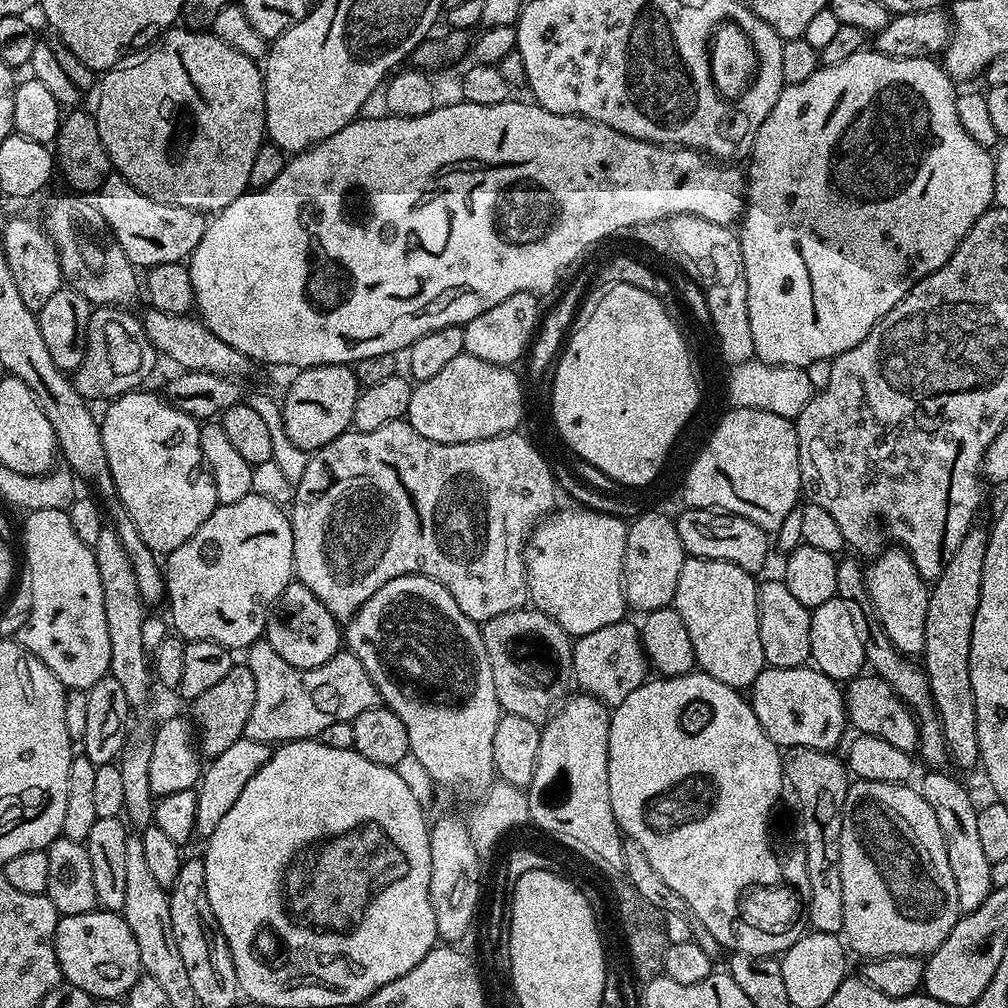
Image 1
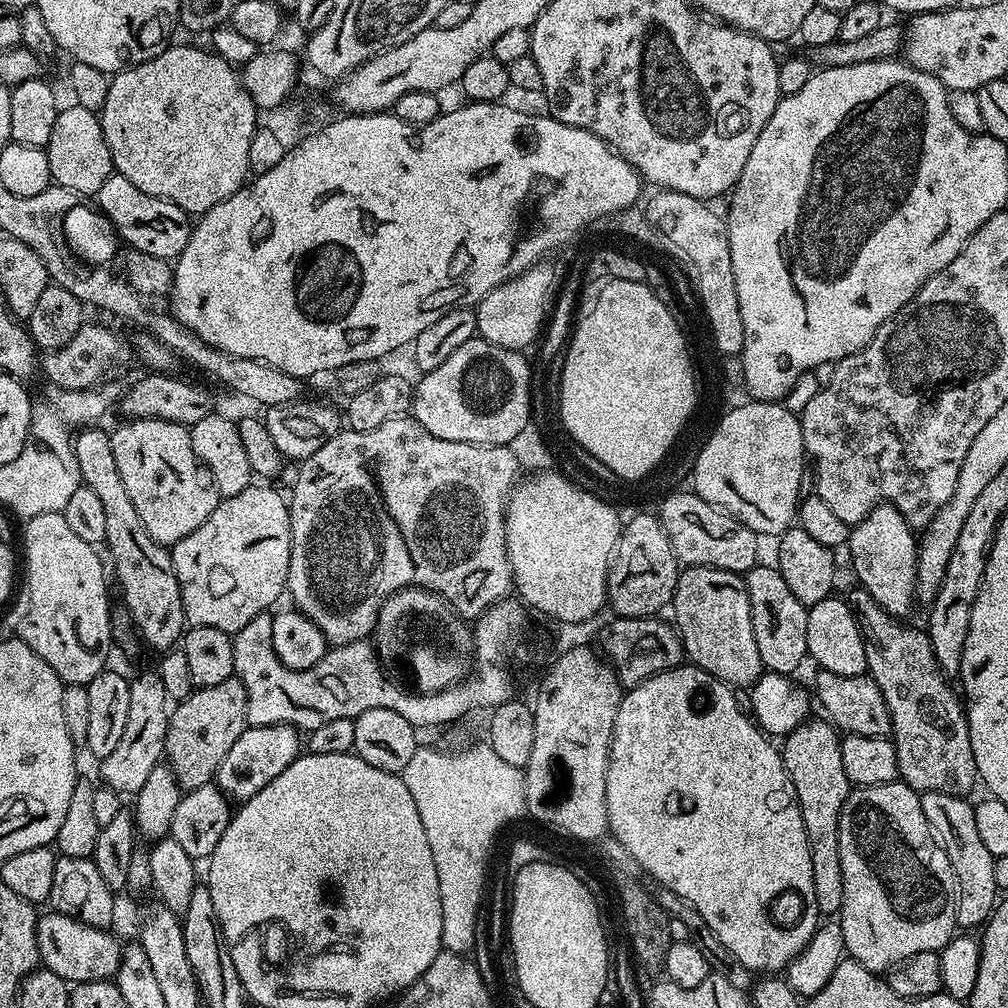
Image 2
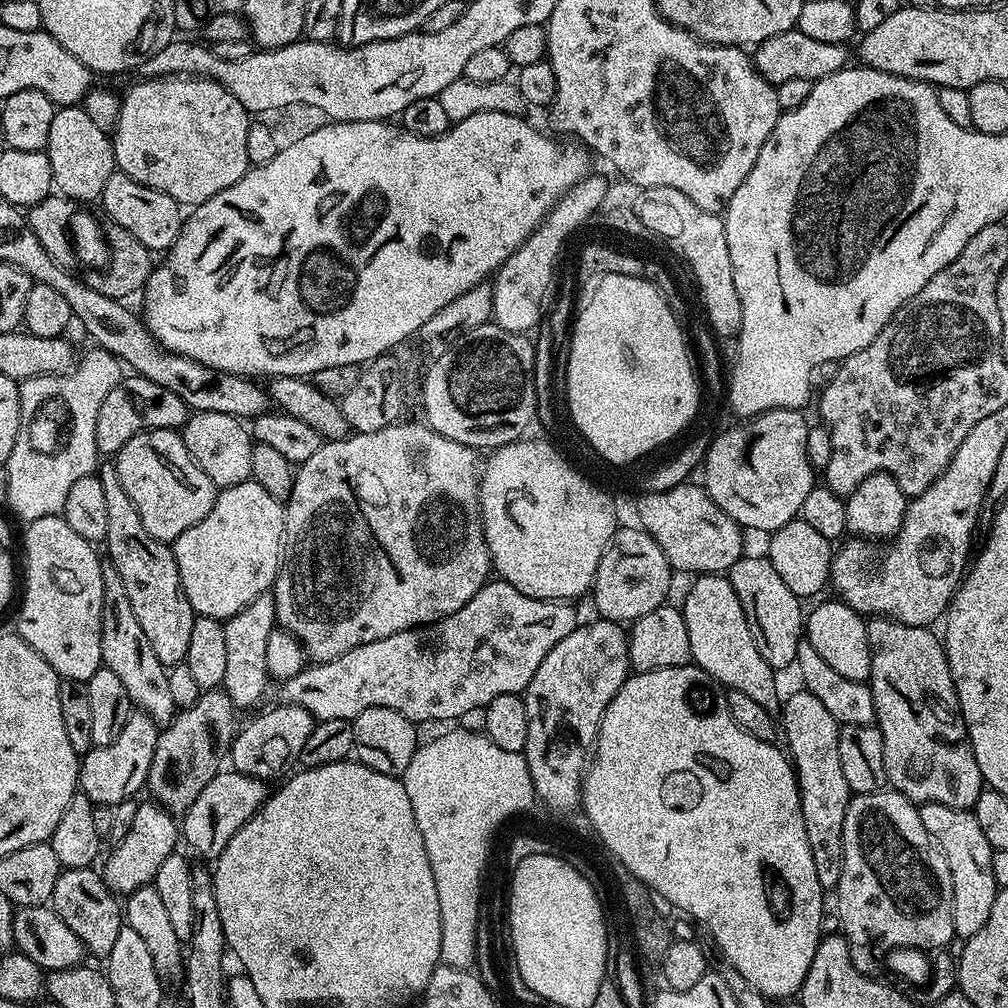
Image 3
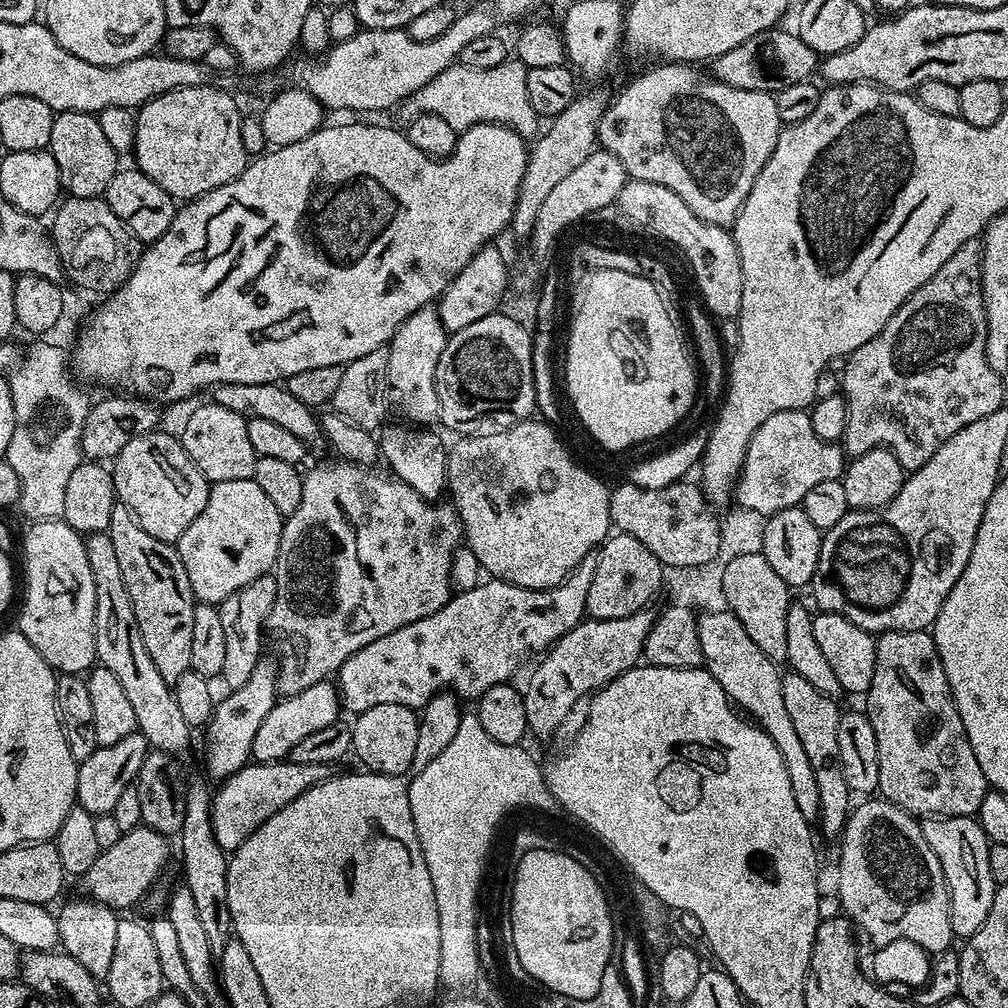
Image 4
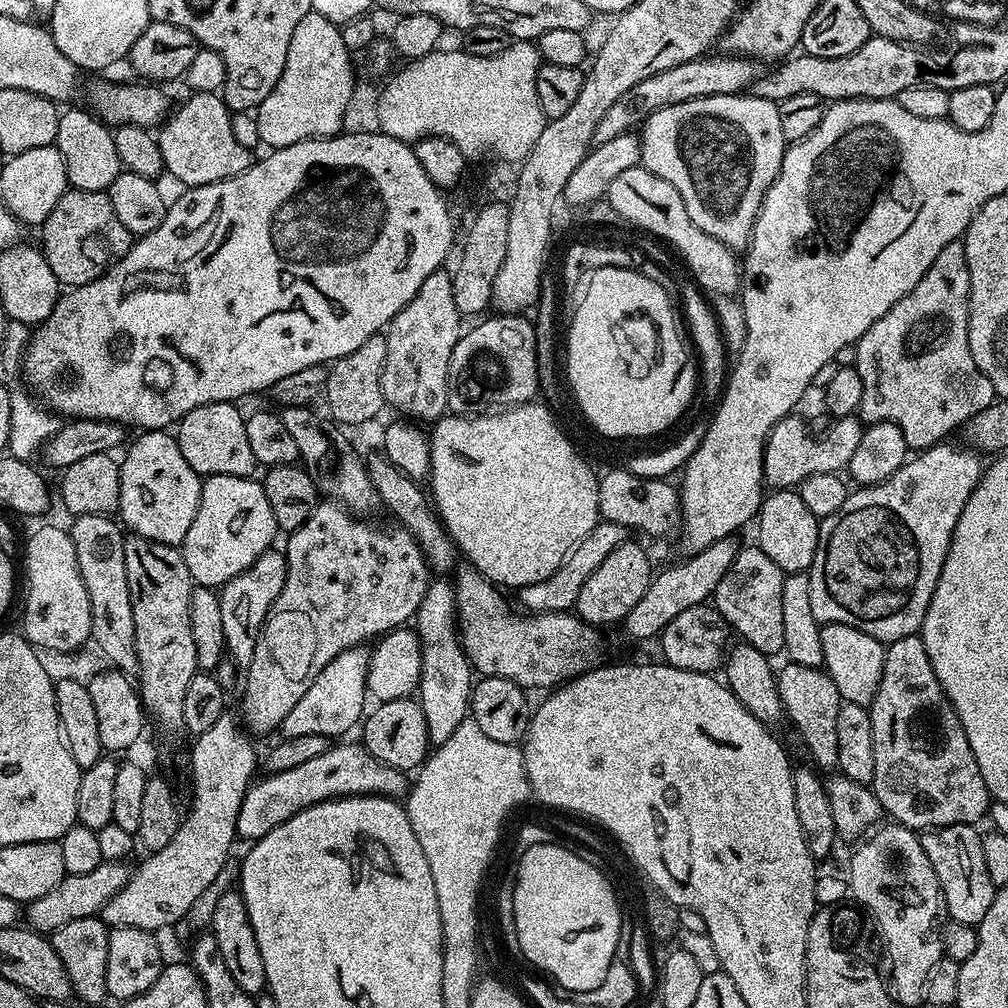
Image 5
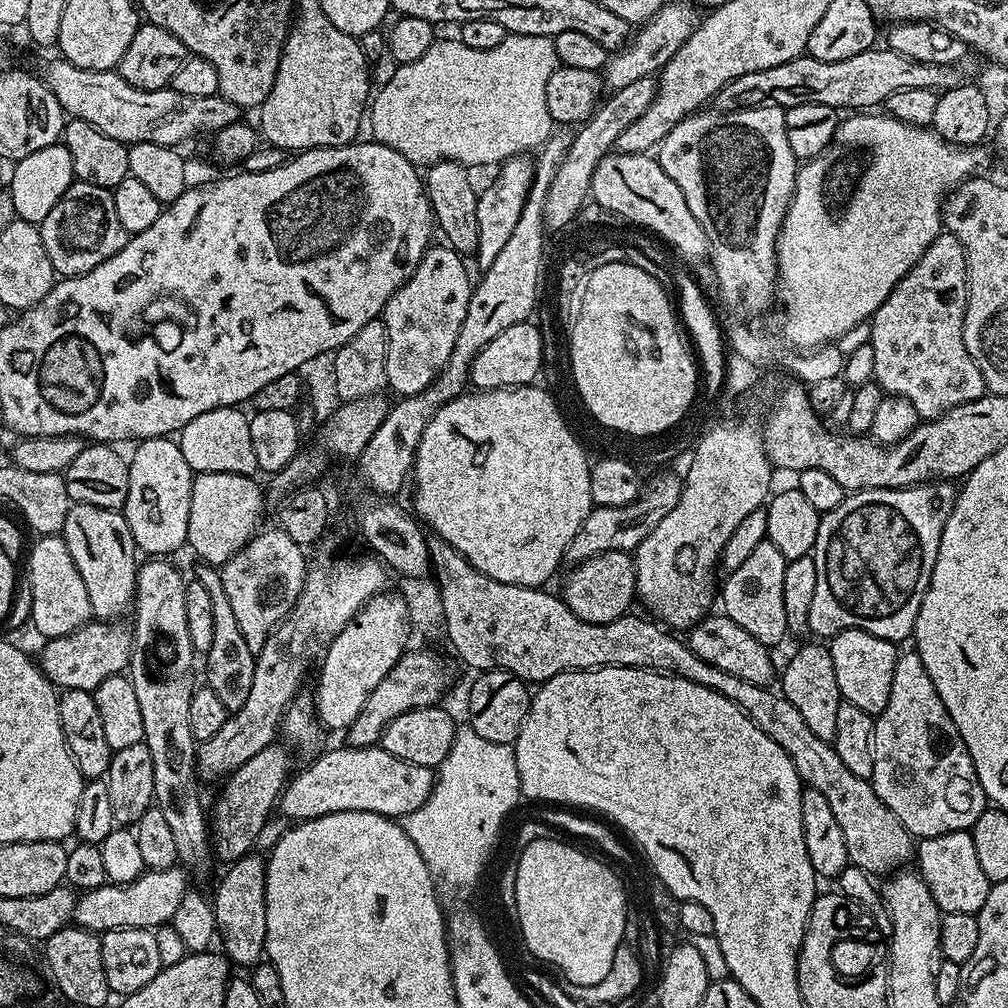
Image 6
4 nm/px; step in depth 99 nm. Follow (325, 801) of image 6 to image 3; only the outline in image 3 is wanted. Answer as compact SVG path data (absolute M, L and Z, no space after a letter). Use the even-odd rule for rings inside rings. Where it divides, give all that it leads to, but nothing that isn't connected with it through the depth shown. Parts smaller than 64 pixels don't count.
M221 770L202 789L194 804L182 816L182 840L189 844L200 856L205 856L208 862L215 861L217 856L226 850L226 842L242 830L246 822L255 814L270 795L270 788L265 781L256 776L247 776L235 770Z

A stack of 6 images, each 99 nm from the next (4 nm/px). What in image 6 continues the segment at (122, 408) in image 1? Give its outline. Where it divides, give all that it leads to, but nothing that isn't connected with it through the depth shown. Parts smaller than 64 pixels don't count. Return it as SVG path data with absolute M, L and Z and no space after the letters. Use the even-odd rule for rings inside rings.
M155 436L139 441L133 448L136 449L128 460L128 493L122 511L137 549L152 558L168 558L188 542L194 473L186 458L182 458L175 439Z

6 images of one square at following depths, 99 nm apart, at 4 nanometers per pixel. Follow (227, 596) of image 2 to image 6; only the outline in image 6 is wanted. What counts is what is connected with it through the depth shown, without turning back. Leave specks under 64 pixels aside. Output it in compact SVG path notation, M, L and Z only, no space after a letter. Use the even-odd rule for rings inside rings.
M198 472L193 475L187 547L193 548L203 563L223 566L257 535L264 496L256 482L253 477L242 474Z

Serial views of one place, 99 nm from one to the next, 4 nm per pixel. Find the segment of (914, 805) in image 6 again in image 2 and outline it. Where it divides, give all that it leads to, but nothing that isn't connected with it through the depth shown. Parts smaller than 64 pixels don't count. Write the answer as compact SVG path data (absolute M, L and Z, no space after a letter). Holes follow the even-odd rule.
M853 587L852 593L846 596L854 618L860 623L860 633L864 639L867 675L878 682L878 690L882 690L882 698L886 698L886 706L890 710L892 723L891 741L896 746L899 779L909 784L913 790L922 792L945 792L951 796L967 797L972 787L977 787L978 777L974 750L970 746L968 733L968 717L961 697L952 693L949 677L938 666L938 658L934 658L934 646L930 642L927 631L911 628L897 617L886 614L865 588Z

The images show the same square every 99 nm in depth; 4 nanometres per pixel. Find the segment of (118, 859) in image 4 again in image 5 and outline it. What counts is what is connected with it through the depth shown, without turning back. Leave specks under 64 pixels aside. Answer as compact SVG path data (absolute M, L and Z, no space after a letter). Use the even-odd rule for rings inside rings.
M105 860L103 864L94 866L90 874L65 875L58 886L54 886L42 898L31 900L26 906L26 924L34 932L41 934L51 934L59 930L62 926L67 926L77 918L95 916L126 886L130 875L130 868L127 863L118 860Z

